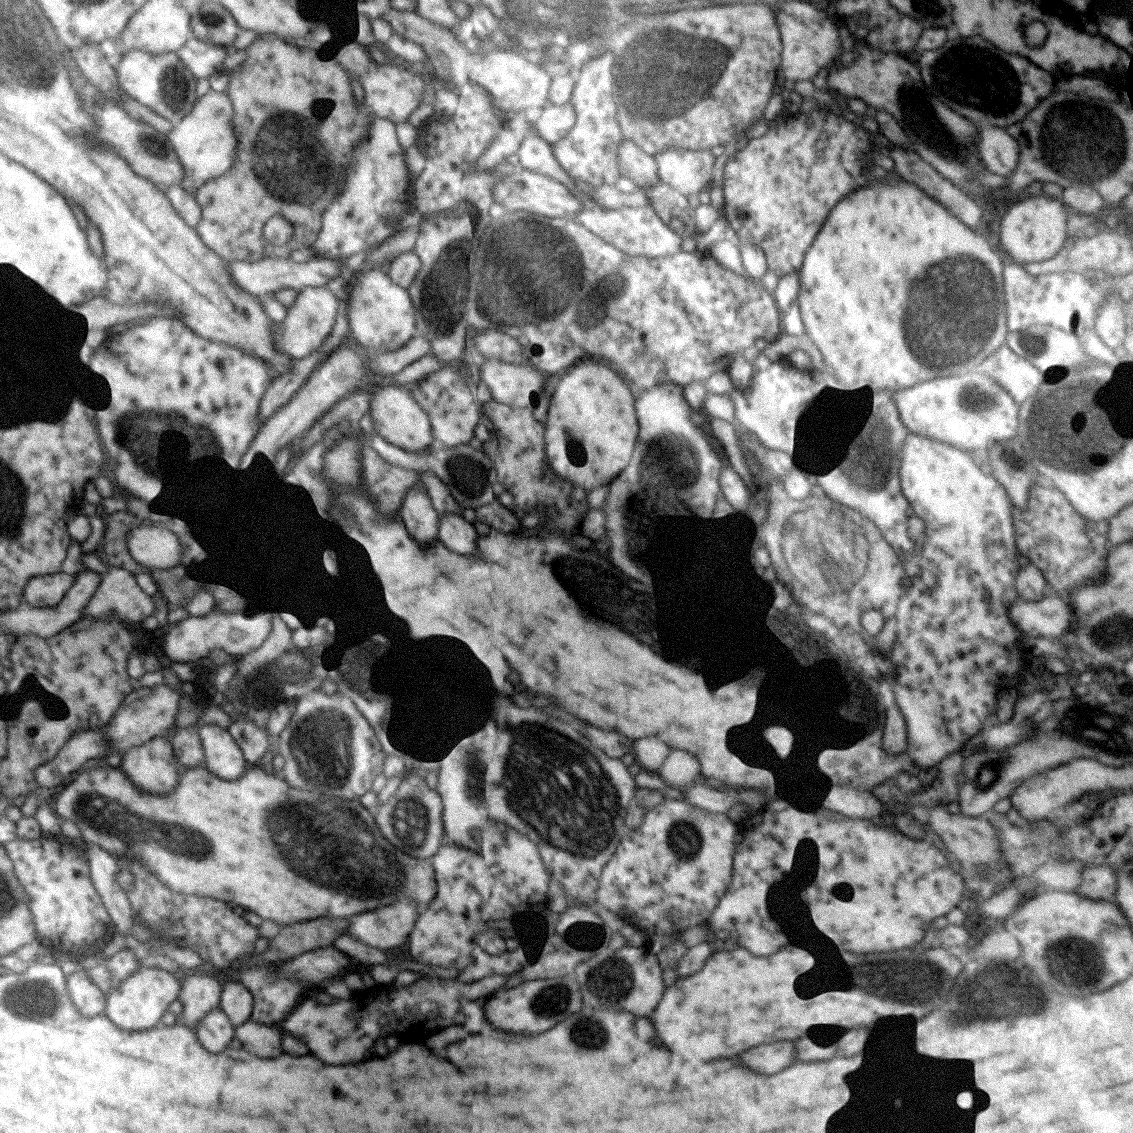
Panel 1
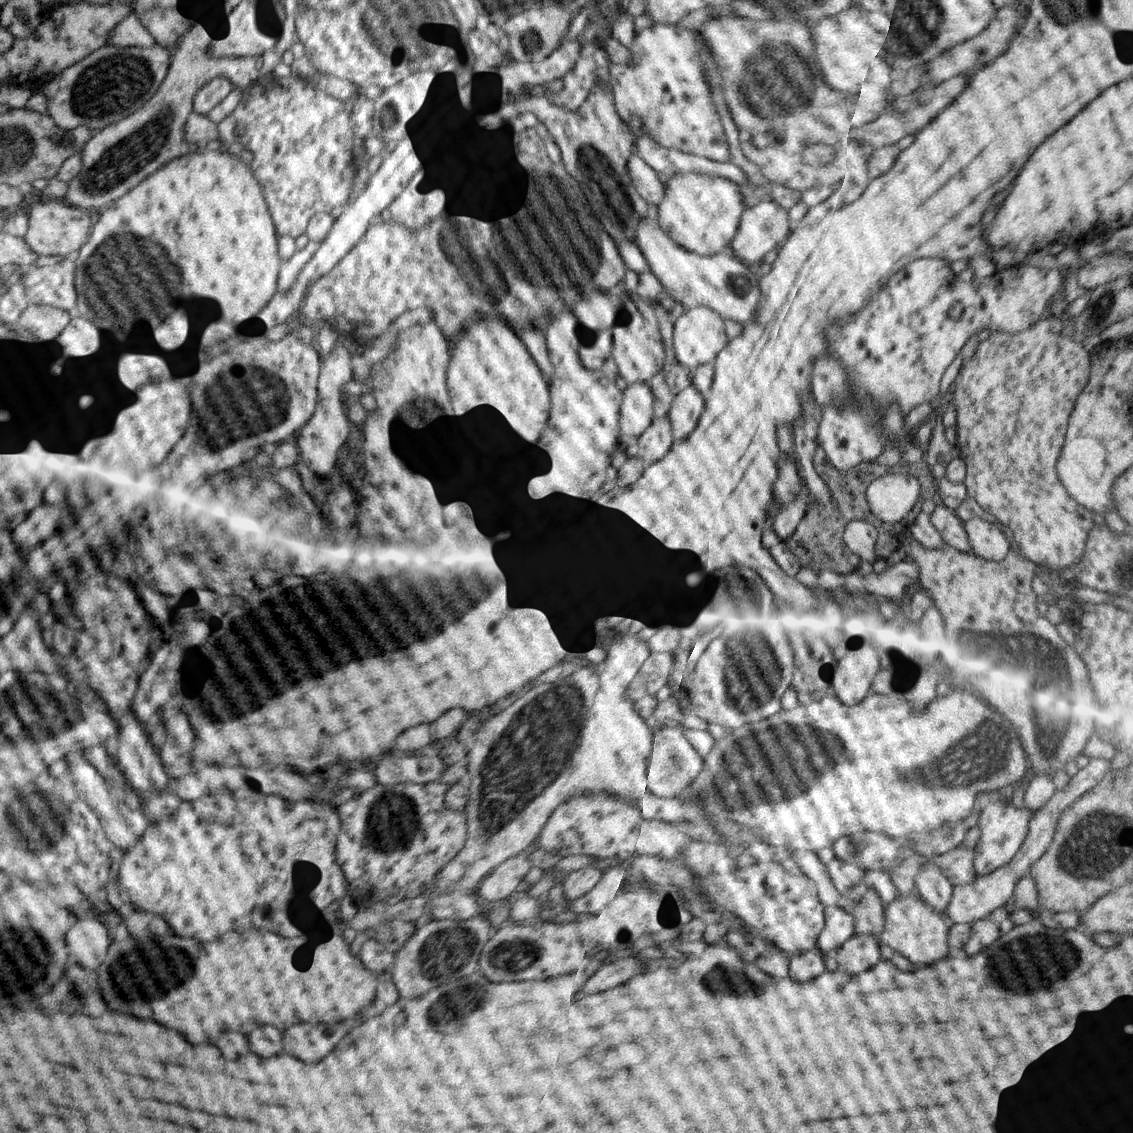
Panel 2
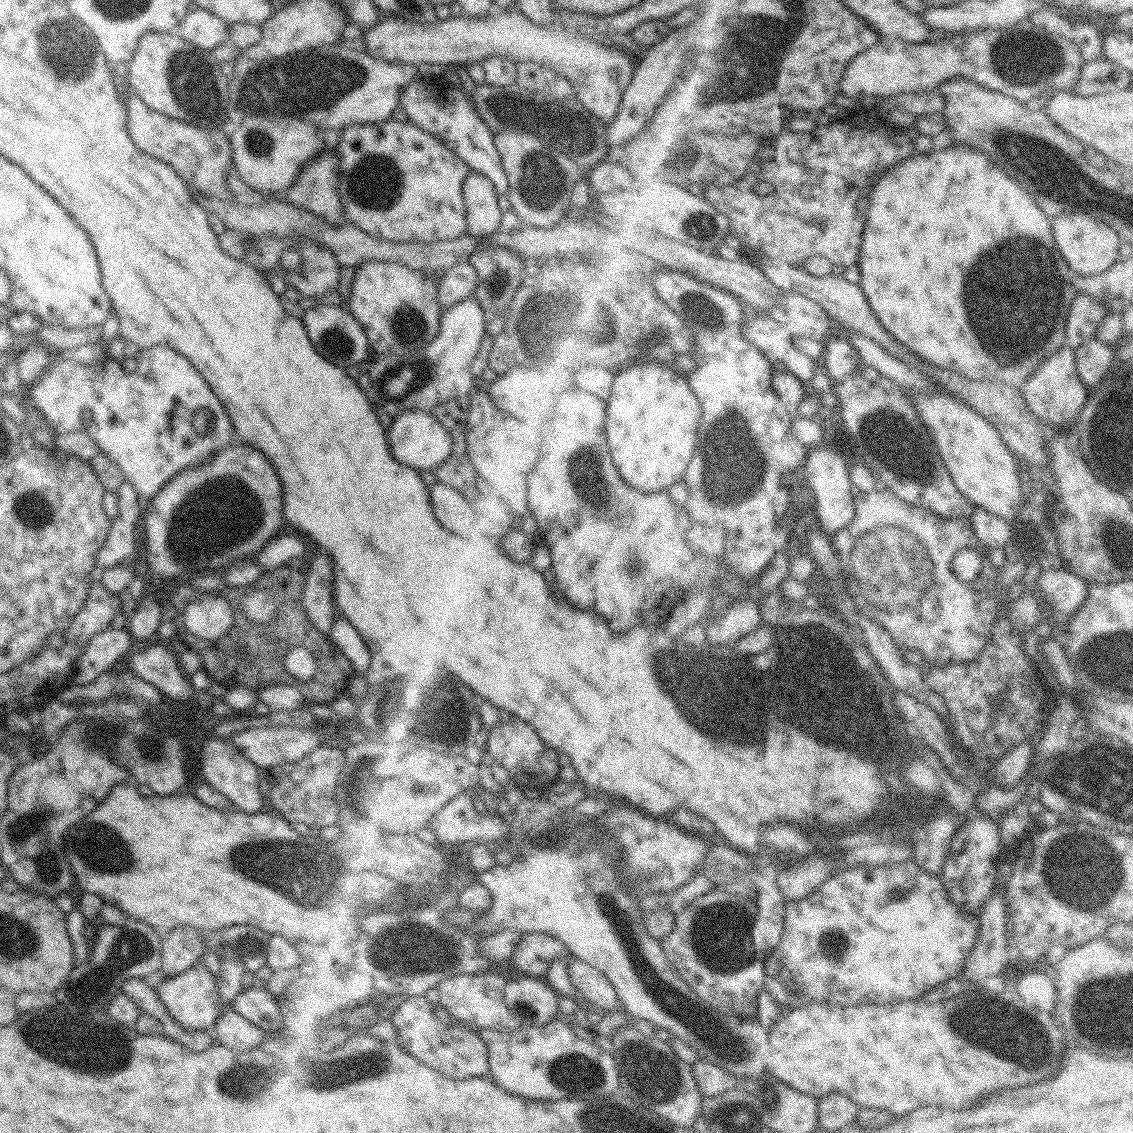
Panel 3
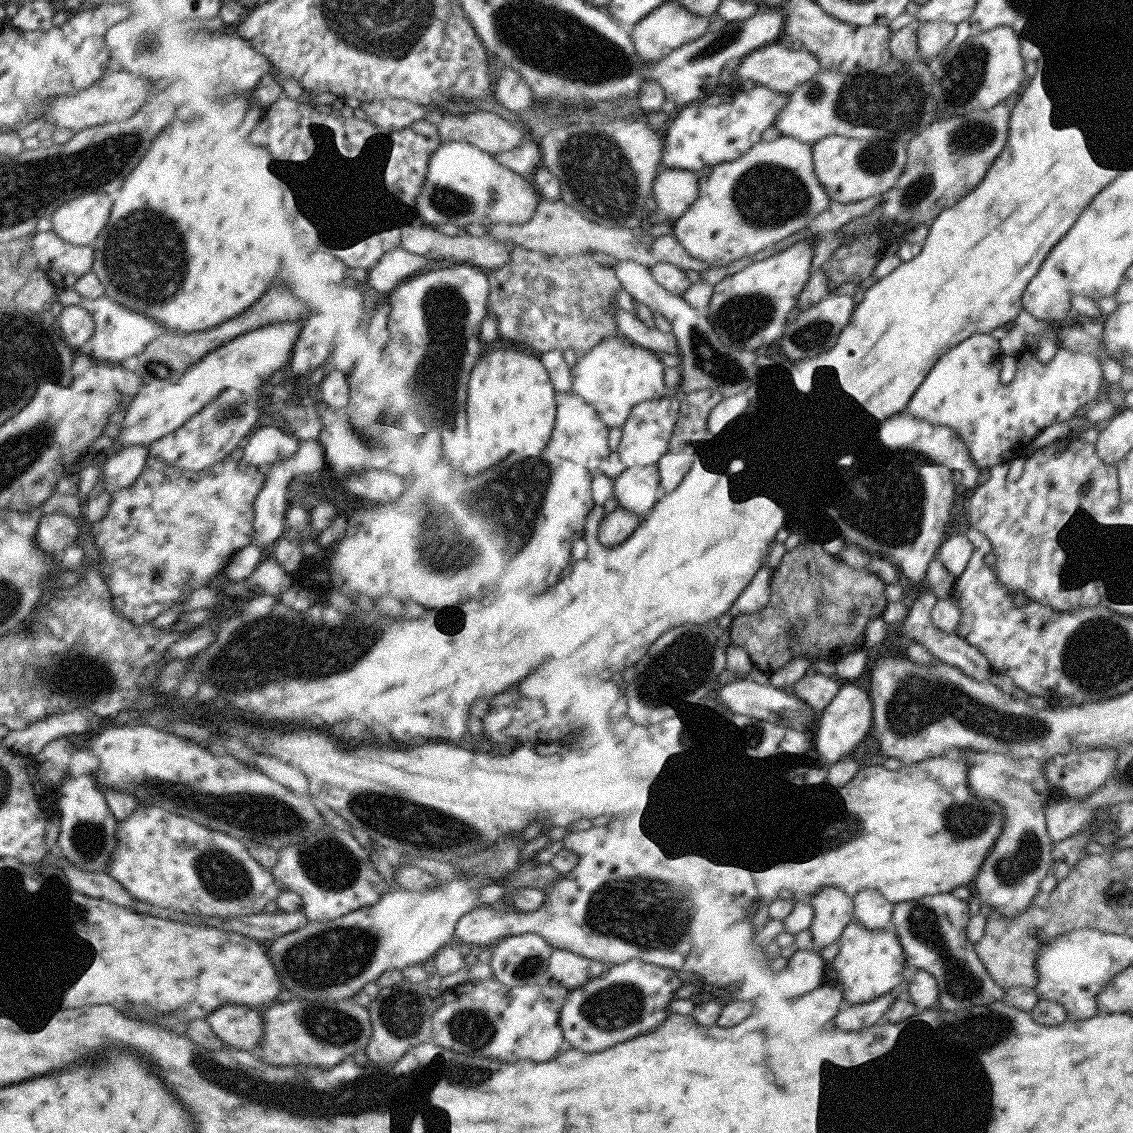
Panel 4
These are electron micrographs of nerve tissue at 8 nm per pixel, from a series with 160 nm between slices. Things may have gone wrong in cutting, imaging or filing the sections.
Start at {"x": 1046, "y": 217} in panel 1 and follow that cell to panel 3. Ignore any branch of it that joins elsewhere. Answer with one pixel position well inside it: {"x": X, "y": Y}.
{"x": 1088, "y": 246}

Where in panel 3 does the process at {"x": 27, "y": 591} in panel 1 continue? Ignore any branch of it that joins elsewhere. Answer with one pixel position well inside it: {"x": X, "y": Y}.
{"x": 108, "y": 649}

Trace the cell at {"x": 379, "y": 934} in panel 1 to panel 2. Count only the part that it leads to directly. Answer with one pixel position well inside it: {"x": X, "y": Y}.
{"x": 557, "y": 742}

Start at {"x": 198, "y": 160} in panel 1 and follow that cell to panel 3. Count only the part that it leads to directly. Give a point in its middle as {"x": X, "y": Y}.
{"x": 268, "y": 155}

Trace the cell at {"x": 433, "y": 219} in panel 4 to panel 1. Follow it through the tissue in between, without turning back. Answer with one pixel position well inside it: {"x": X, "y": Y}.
{"x": 689, "y": 173}

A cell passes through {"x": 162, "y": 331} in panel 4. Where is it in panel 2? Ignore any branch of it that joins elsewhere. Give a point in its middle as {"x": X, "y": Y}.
{"x": 80, "y": 343}

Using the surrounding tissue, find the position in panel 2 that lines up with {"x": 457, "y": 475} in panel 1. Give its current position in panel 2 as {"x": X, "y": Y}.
{"x": 643, "y": 405}

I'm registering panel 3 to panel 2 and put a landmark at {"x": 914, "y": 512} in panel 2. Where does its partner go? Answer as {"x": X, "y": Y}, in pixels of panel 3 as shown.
{"x": 169, "y": 624}

